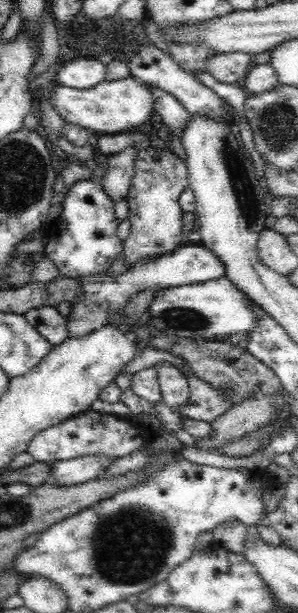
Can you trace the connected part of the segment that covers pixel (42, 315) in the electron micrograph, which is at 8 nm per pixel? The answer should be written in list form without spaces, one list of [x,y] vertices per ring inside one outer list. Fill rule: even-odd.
[[[38,306],[26,310],[22,317],[34,327],[50,346],[54,346],[68,339],[68,327],[64,314],[53,306]]]

